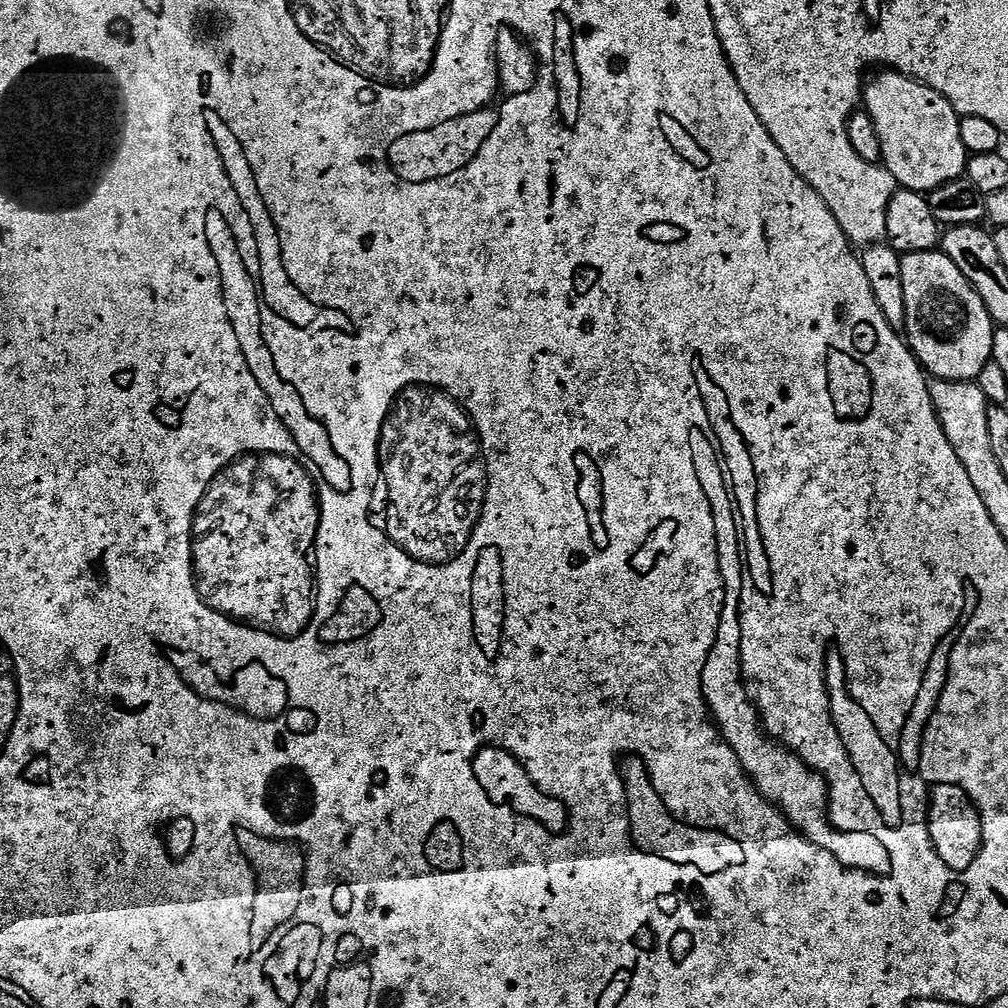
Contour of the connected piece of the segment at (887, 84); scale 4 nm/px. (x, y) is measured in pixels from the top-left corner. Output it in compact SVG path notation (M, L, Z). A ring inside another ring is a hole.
M884 70L876 81L867 85L862 100L866 111L872 117L874 126L878 130L880 144L883 146L883 167L896 180L901 189L931 194L936 189L949 184L952 180L959 180L965 175L970 159L968 148L962 142L960 129L961 116L954 110L951 102L941 94L938 88L931 88L921 80L903 76L900 72Z

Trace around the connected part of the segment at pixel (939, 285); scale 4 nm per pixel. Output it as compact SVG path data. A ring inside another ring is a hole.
M943 250L905 255L902 259L902 282L904 297L908 303L906 343L919 360L920 367L929 377L937 380L976 382L983 368L993 361L997 325L972 283L962 274L962 270L958 270L958 266L954 266L952 259Z

